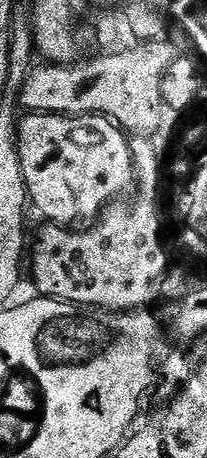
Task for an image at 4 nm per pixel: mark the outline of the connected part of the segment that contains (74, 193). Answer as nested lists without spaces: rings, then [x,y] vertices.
[[[101,114],[23,115],[18,122],[18,149],[29,203],[33,207],[35,204],[39,214],[55,224],[74,226],[79,223],[77,220],[93,221],[106,205],[129,193],[135,183],[127,133]]]

